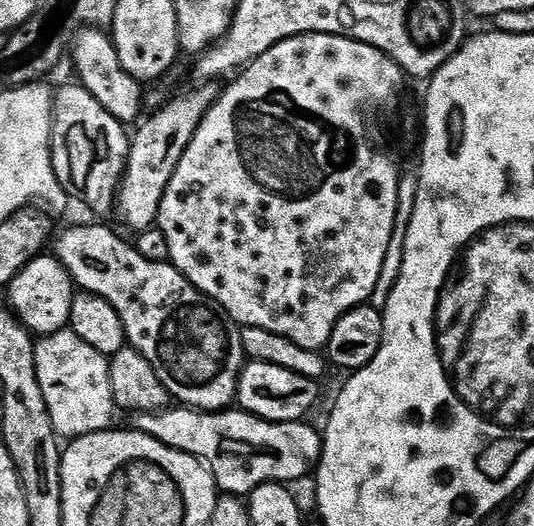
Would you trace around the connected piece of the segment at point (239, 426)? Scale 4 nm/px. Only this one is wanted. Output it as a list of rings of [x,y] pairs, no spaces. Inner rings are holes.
[[[200,407],[172,408],[135,414],[135,432],[150,435],[163,445],[203,461],[221,494],[247,495],[271,481],[300,481],[320,464],[320,453],[324,450],[321,430],[304,421],[267,421],[236,407],[216,411],[220,413],[208,413],[212,411]]]

